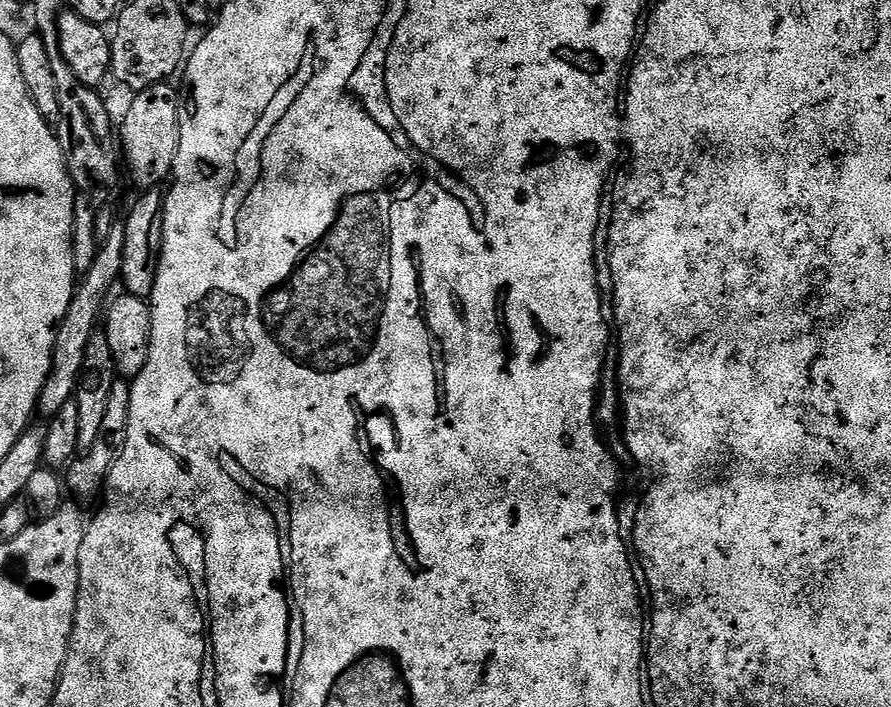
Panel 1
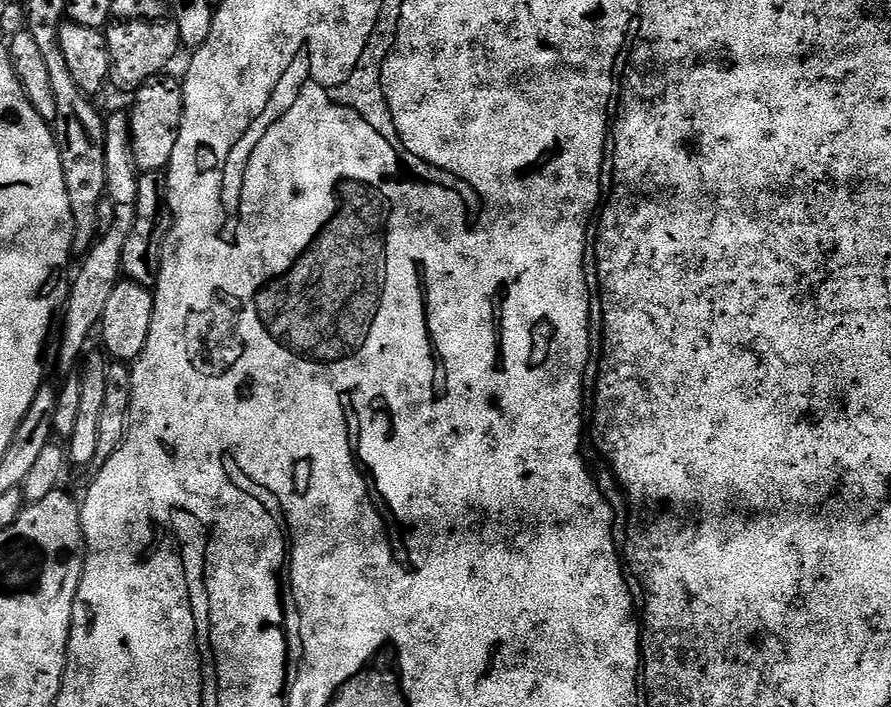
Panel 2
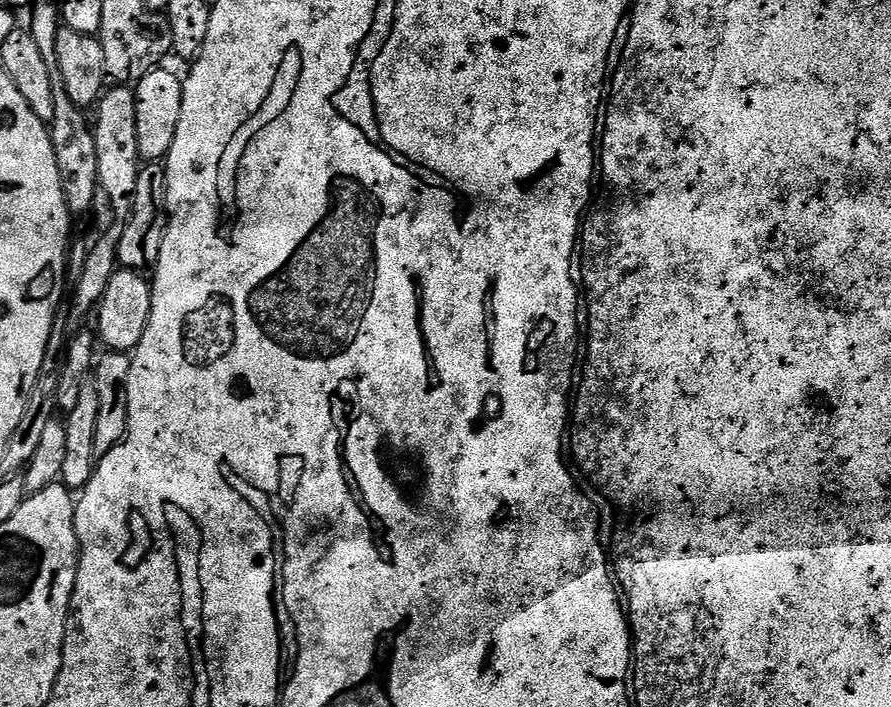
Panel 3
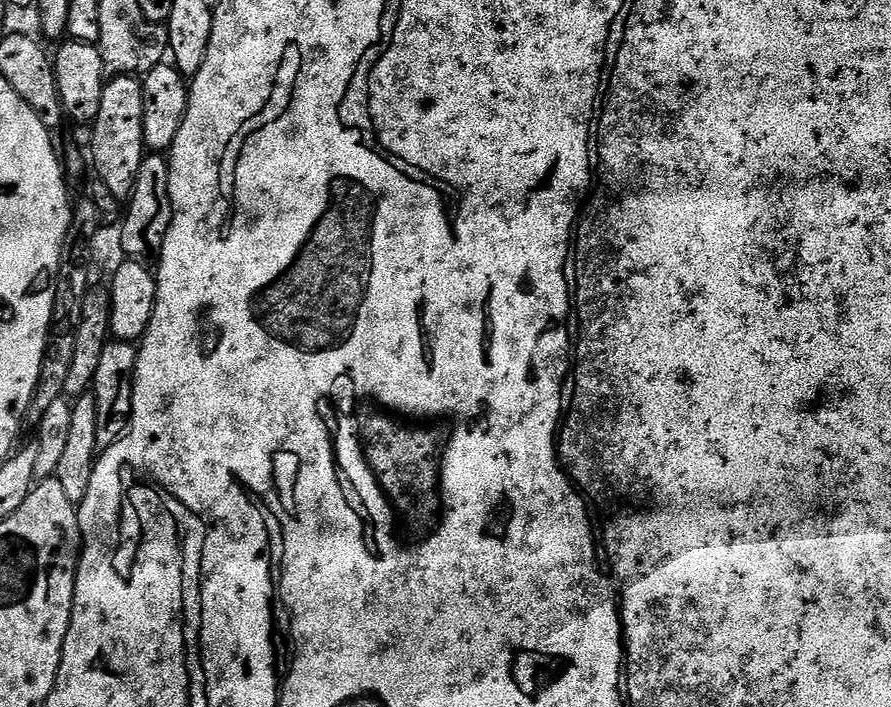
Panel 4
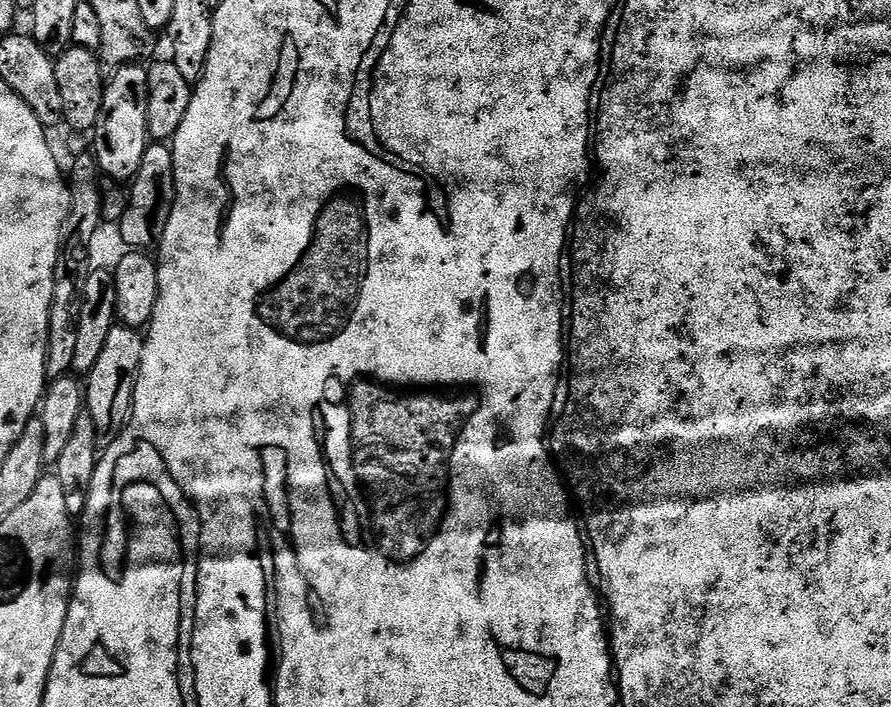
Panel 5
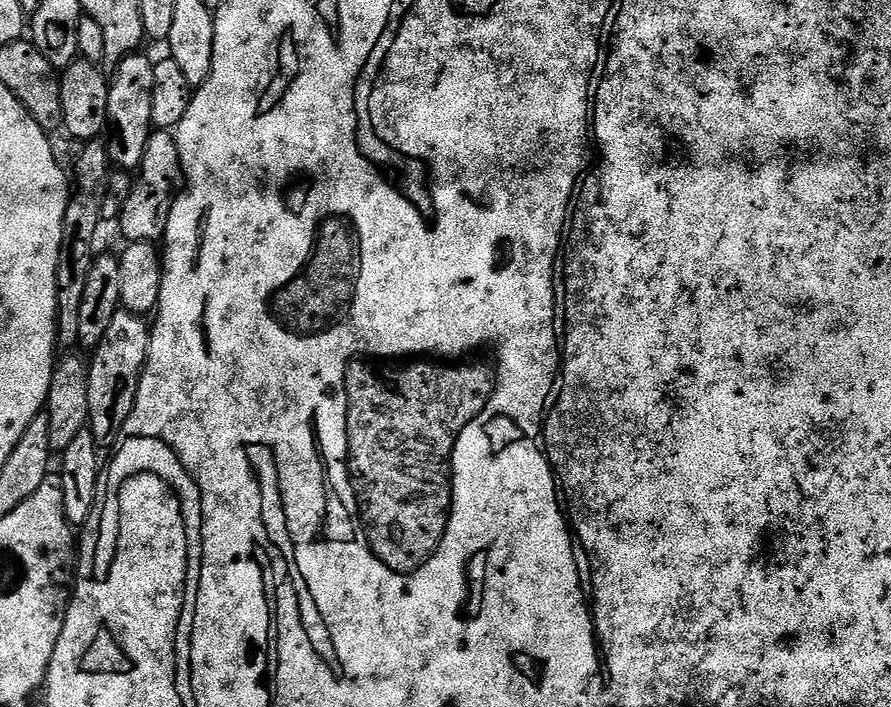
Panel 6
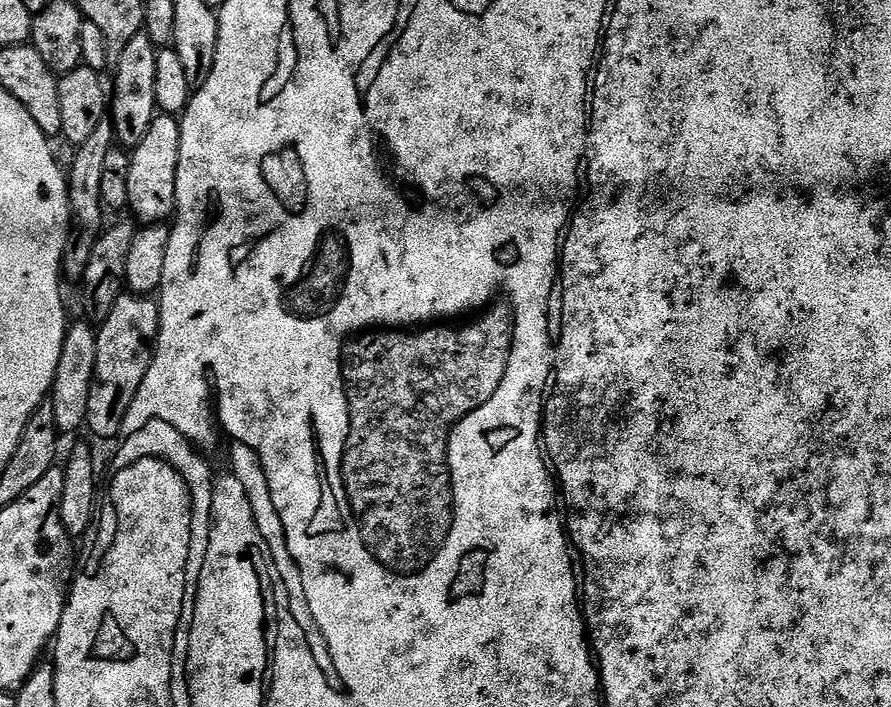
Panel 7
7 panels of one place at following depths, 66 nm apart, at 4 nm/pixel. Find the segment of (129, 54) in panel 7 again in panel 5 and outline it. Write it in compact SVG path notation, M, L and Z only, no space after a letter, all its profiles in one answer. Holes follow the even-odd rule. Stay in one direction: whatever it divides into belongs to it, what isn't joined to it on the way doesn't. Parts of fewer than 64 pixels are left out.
M143 63L124 64L115 69L116 76L104 85L102 114L96 123L96 167L105 177L117 182L131 182L138 175L138 166L142 166L142 154L146 154L150 143L146 110L150 102L148 68Z

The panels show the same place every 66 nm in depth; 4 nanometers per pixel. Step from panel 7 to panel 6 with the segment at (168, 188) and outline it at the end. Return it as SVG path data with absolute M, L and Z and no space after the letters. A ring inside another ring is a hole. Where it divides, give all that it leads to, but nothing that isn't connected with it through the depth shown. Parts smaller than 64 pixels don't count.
M168 130L153 131L152 137L146 142L146 154L142 154L142 162L131 181L129 197L126 198L118 221L118 227L125 236L123 238L125 241L163 241L172 202L178 195L178 181L181 176L180 155L175 135Z

